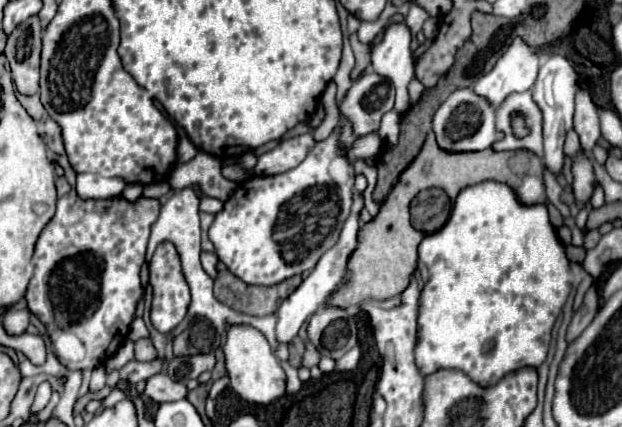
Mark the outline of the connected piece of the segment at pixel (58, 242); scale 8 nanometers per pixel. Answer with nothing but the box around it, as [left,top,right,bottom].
[27,188,161,370]

